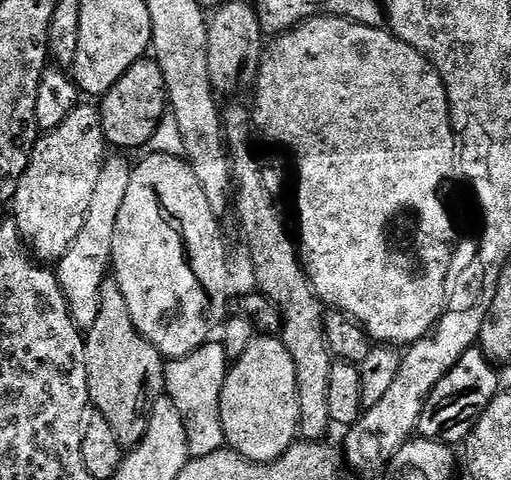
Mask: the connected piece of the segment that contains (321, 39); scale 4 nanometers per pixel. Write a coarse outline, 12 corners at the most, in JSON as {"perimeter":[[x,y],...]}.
{"perimeter":[[313,16],[252,106],[300,156],[300,259],[385,346],[438,320],[441,73]]}

